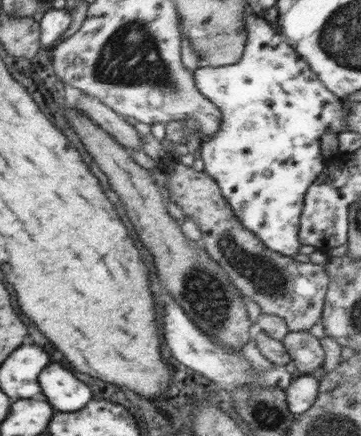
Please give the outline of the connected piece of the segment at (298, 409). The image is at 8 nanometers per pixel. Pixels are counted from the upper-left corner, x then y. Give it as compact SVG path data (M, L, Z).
M301 375L291 380L288 387L285 387L285 402L290 413L302 415L314 399L317 399L319 382L309 375Z

